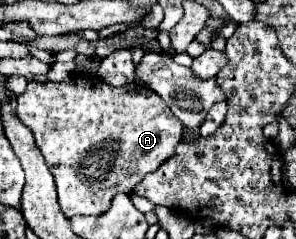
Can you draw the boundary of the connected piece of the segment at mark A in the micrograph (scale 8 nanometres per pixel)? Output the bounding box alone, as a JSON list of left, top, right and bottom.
[17,76,183,218]

